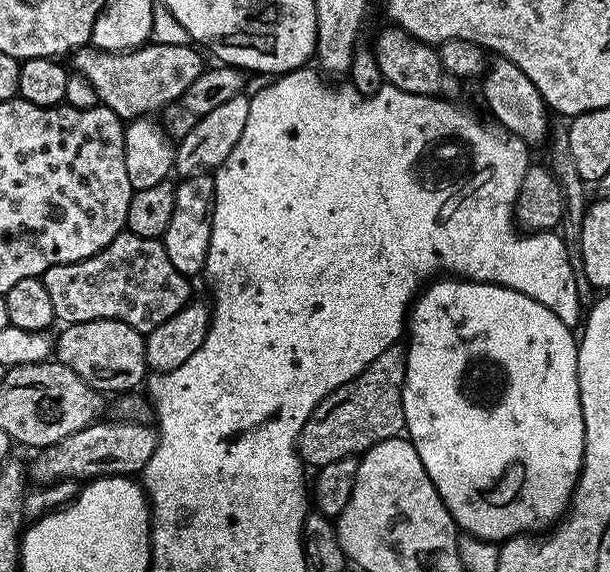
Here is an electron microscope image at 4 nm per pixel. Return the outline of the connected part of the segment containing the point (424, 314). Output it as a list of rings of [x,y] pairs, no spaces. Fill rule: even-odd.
[[[441,277],[433,282],[430,282],[414,298],[407,314],[409,347],[404,348],[405,384],[403,385],[403,413],[407,438],[415,445],[415,453],[419,453],[419,461],[423,461],[423,469],[427,469],[427,477],[431,477],[439,497],[444,501],[451,517],[464,534],[500,544],[504,540],[536,532],[536,527],[548,528],[564,516],[581,474],[585,438],[583,437],[583,409],[579,401],[579,381],[577,380],[578,340],[569,326],[559,321],[559,317],[555,317],[551,309],[547,309],[547,305],[515,289],[501,287],[497,283],[475,283],[472,279],[456,277]]]

